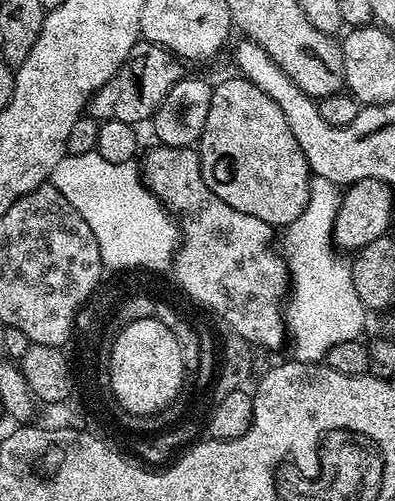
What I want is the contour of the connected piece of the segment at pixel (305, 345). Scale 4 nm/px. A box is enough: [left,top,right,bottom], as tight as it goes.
[281,177,365,363]

